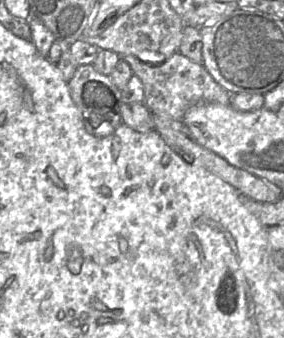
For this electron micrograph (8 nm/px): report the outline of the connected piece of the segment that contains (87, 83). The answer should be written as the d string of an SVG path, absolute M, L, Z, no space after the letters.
M92 64L78 66L68 85L71 98L81 110L86 128L91 134L97 137L108 136L122 124L120 112L122 91L115 86L108 75L97 72Z

